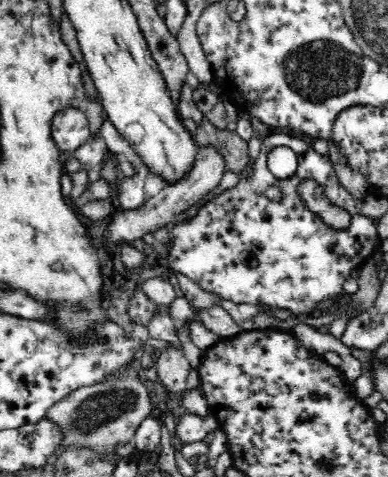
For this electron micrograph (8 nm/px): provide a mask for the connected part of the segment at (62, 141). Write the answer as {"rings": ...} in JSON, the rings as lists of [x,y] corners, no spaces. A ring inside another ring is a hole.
{"rings":[[[84,109],[59,111],[53,121],[54,139],[63,151],[77,150],[91,136],[91,125]]]}

